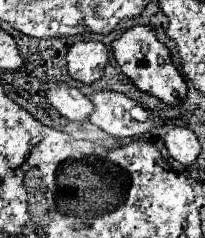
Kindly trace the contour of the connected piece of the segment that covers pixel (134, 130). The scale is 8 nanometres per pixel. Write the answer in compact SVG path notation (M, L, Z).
M98 90L90 96L94 110L90 116L90 122L108 132L114 138L124 138L124 136L140 136L150 132L152 122L138 122L130 116L130 108L136 106L138 102L128 98L122 92L106 92Z

